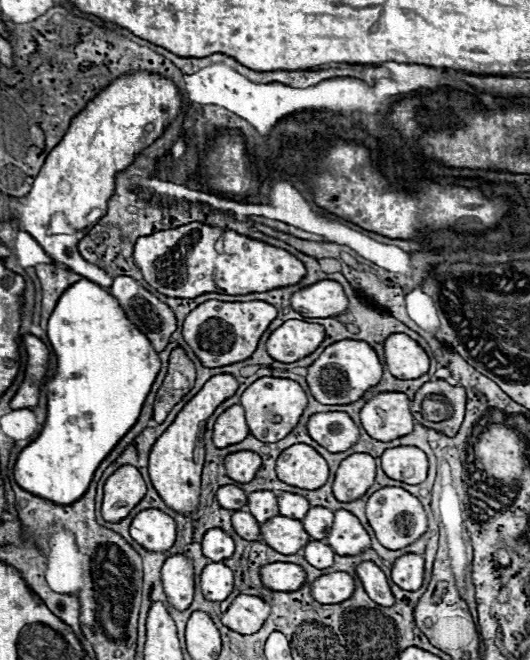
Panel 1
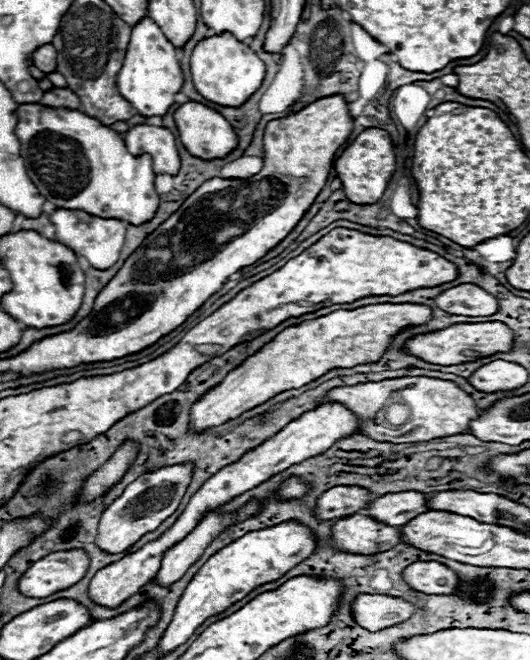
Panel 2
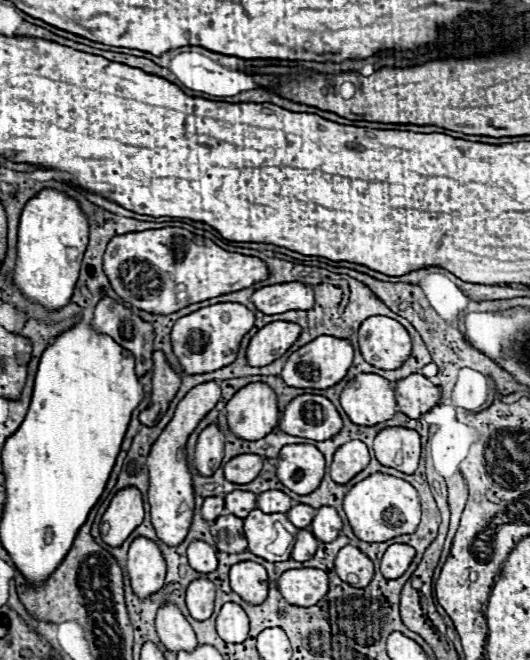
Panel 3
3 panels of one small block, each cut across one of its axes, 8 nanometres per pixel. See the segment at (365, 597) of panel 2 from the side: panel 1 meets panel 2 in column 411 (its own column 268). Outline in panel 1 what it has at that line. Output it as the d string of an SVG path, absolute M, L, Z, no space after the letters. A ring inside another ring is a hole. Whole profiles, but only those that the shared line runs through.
M240 594L222 614L222 624L240 634L254 634L270 616L270 604L258 596Z

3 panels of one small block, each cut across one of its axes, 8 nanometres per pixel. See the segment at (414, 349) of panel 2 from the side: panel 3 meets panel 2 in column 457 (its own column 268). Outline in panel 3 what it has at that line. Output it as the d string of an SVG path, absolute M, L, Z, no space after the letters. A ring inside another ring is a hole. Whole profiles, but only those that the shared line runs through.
M270 322L260 328L248 344L248 364L266 366L278 360L302 334L302 328L296 322Z

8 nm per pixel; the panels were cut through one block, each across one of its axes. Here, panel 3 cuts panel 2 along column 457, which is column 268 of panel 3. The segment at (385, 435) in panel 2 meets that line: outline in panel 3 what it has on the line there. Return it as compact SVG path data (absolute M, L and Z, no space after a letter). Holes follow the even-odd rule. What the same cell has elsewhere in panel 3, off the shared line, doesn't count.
M264 382L240 388L226 404L228 428L242 440L260 440L278 426L276 392Z

